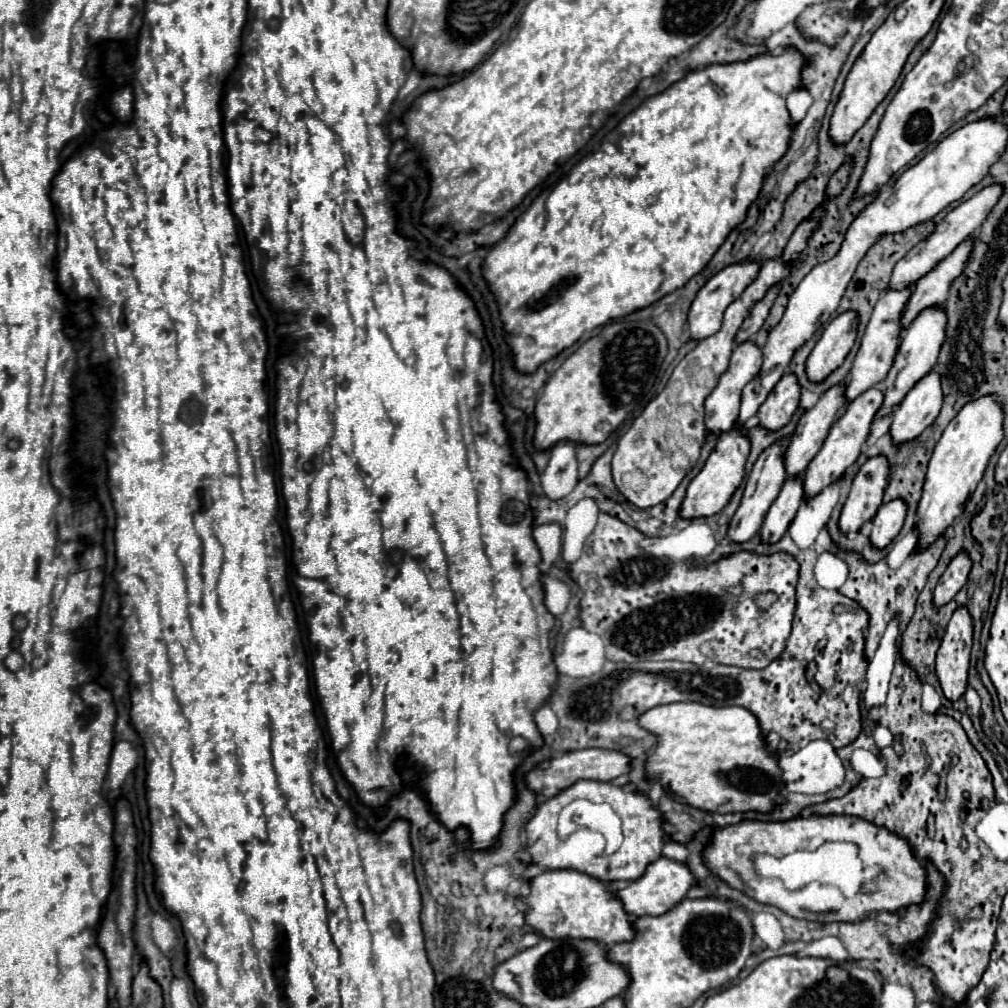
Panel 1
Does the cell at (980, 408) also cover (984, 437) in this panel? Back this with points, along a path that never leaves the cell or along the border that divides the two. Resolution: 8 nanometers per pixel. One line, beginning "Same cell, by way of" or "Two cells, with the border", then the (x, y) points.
Same cell, by way of (994, 422)

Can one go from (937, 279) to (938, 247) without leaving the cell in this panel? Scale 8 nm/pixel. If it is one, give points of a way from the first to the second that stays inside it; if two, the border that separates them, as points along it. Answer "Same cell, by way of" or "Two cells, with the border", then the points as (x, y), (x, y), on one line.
Two cells, with the border (914, 285), (921, 277), (932, 271), (933, 267), (941, 259), (950, 255), (959, 243), (972, 237)

